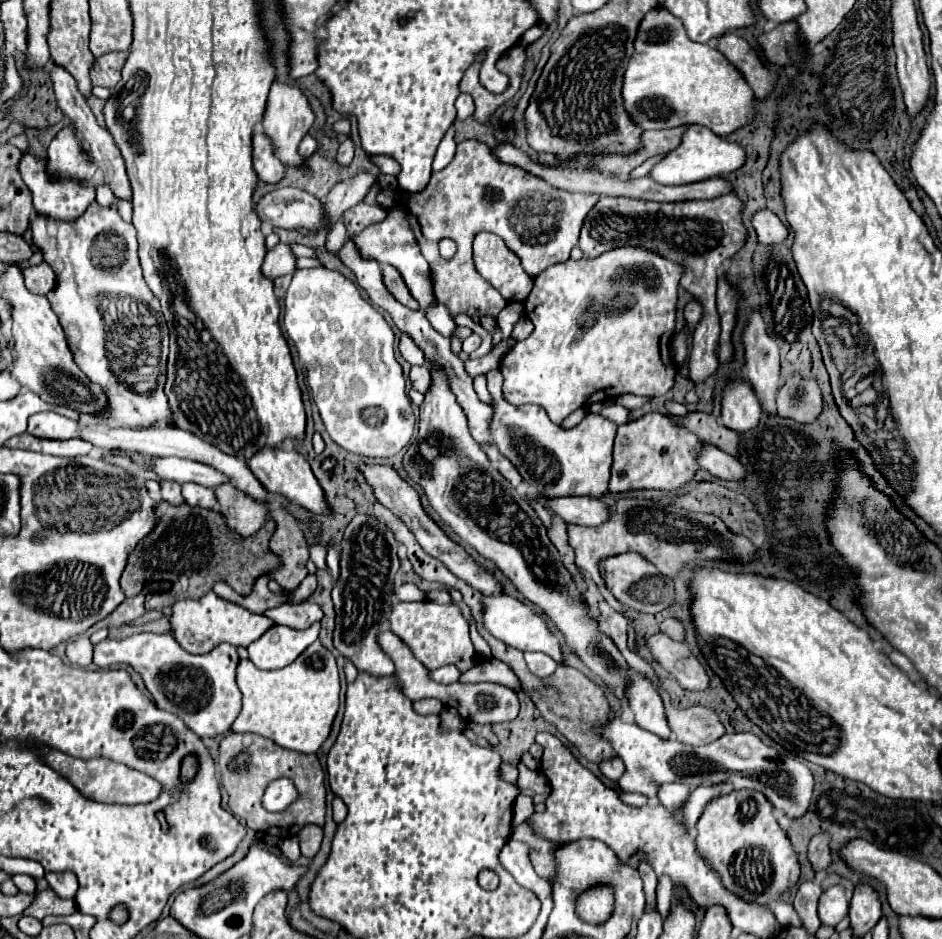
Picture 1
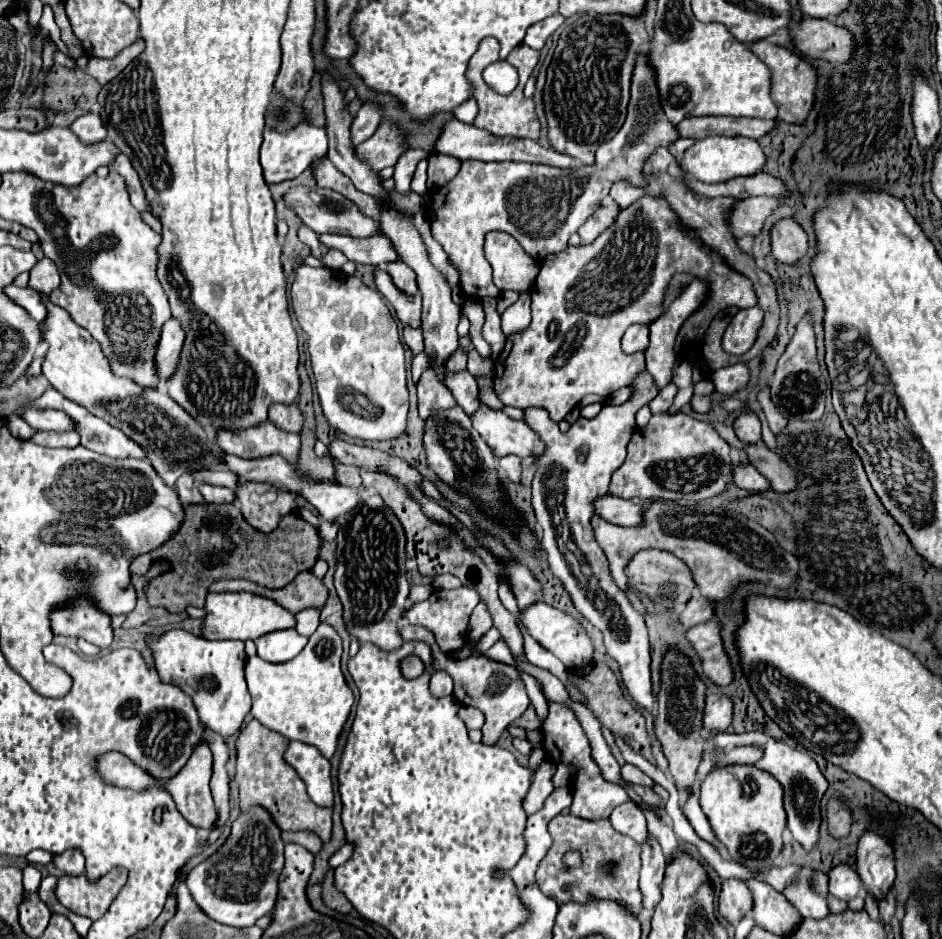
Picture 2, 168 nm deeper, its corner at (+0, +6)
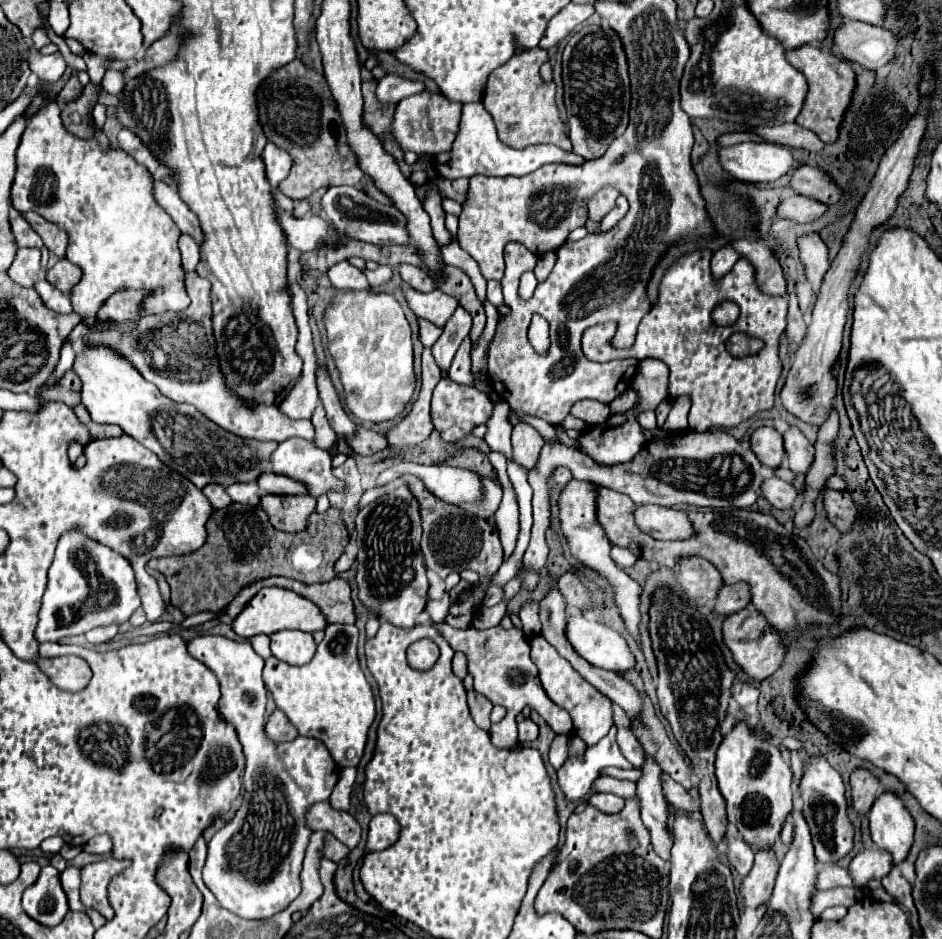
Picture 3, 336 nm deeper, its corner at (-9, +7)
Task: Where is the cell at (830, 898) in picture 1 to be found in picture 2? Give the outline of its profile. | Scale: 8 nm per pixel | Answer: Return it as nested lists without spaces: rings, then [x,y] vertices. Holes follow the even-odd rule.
[[[838,864],[830,870],[830,886],[828,892],[840,900],[852,900],[858,892],[864,892],[864,884],[858,872],[850,864]]]

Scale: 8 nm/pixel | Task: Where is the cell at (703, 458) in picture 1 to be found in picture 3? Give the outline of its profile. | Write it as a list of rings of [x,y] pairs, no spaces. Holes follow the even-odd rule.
[[[777,477],[765,479],[761,485],[761,491],[763,491],[763,497],[777,509],[789,509],[797,497],[795,487]]]

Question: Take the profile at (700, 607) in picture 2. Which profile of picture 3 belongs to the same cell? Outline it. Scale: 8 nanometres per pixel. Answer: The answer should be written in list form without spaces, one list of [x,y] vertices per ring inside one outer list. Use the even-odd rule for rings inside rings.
[[[735,583],[735,585],[725,585],[717,593],[717,603],[715,603],[715,613],[717,615],[731,615],[749,605],[749,585],[747,583]]]

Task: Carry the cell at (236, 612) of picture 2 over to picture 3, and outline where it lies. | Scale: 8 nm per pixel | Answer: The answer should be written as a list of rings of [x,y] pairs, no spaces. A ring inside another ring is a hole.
[[[263,587],[247,605],[245,609],[233,619],[231,629],[239,635],[239,637],[253,637],[257,633],[265,633],[265,635],[273,635],[277,631],[283,629],[299,629],[299,631],[307,631],[313,633],[317,629],[325,629],[327,621],[321,615],[321,611],[317,609],[315,603],[299,597],[293,591],[287,589],[279,589],[279,587]]]

